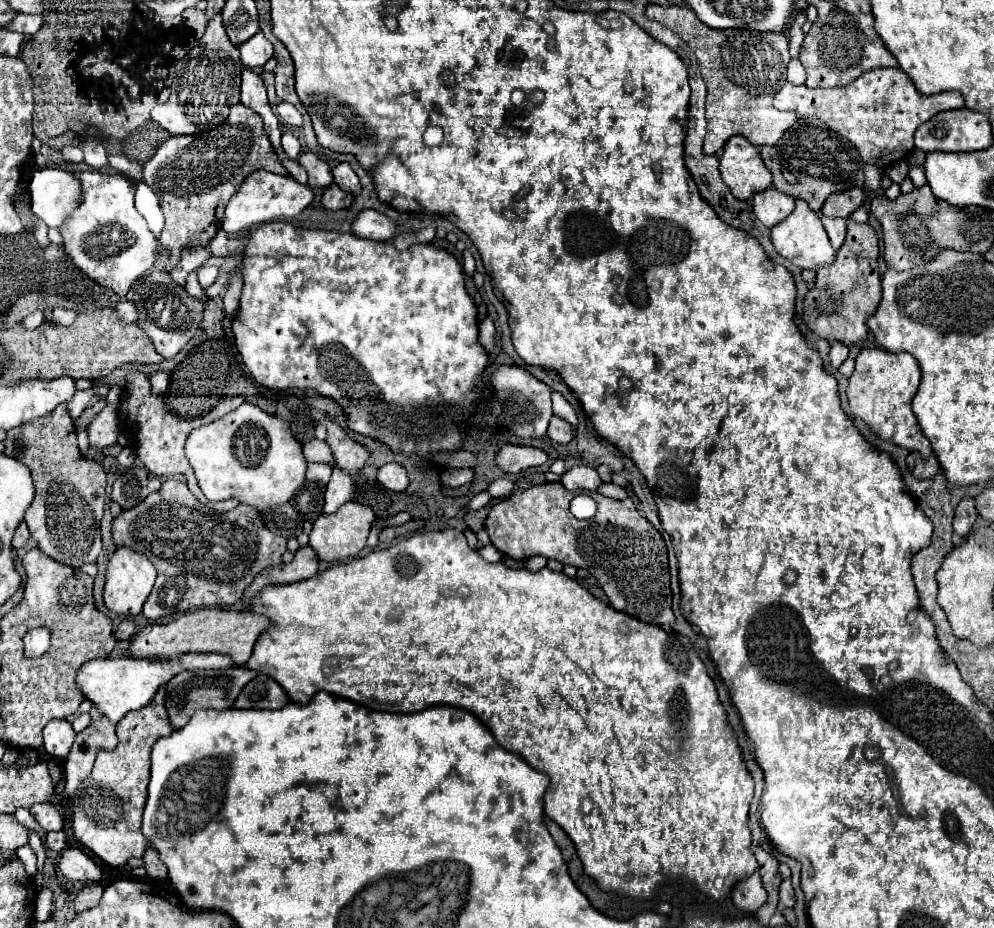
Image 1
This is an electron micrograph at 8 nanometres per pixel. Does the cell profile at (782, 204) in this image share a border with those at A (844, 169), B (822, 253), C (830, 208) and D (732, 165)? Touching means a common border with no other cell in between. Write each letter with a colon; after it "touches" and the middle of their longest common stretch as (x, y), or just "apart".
A: touches (783, 191)
B: touches (787, 216)
C: apart
D: touches (760, 191)

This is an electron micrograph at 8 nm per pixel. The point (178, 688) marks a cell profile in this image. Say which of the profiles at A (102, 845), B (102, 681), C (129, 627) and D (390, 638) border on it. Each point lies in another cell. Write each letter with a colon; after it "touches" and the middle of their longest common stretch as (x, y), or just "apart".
A: touches (168, 719)
B: touches (197, 670)
C: apart
D: touches (252, 669)

